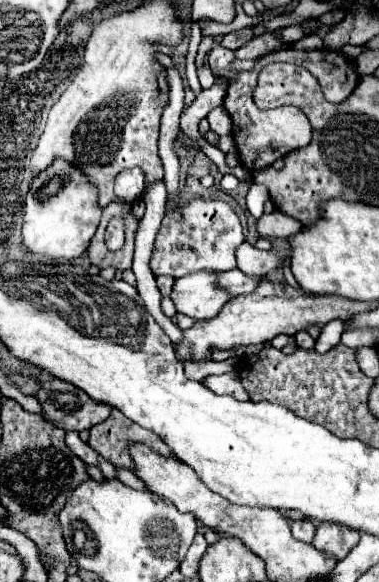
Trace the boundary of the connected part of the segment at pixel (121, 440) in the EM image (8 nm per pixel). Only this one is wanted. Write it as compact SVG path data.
M112 408L110 416L90 428L90 440L88 444L106 460L110 460L116 468L126 468L130 472L136 472L132 456L130 456L130 446L132 444L146 444L150 450L164 454L166 458L176 458L168 444L158 438L152 430L146 430L126 416L122 416L120 410Z

